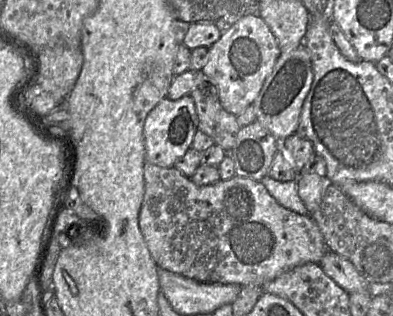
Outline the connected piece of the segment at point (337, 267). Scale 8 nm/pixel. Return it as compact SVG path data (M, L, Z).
M328 250L319 262L323 272L347 293L368 290L369 282L343 256Z

